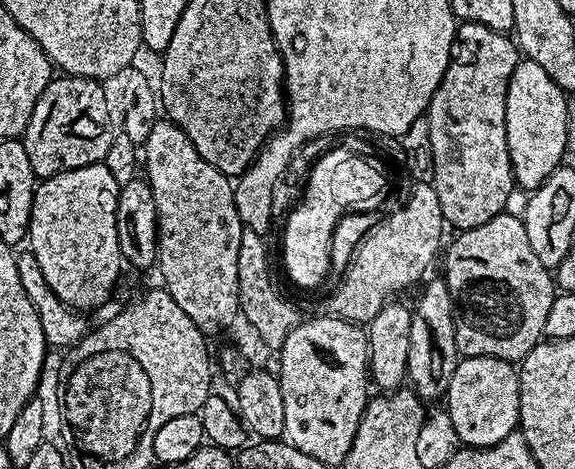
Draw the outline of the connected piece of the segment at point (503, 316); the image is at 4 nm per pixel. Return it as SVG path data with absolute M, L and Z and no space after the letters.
M509 211L496 213L487 223L483 223L474 229L463 229L456 234L457 238L453 242L448 242L447 248L443 253L443 261L445 257L445 273L443 279L447 283L449 290L453 293L453 300L465 312L465 321L469 325L477 328L477 337L481 341L485 341L485 346L479 349L480 356L498 357L500 361L510 363L521 362L526 355L542 340L545 332L545 324L547 323L547 311L551 311L551 303L555 296L555 277L547 267L543 267L543 263L539 263L539 259L535 255L535 250L531 247L531 239L527 239L527 231L525 230L525 222L520 216L512 217Z

